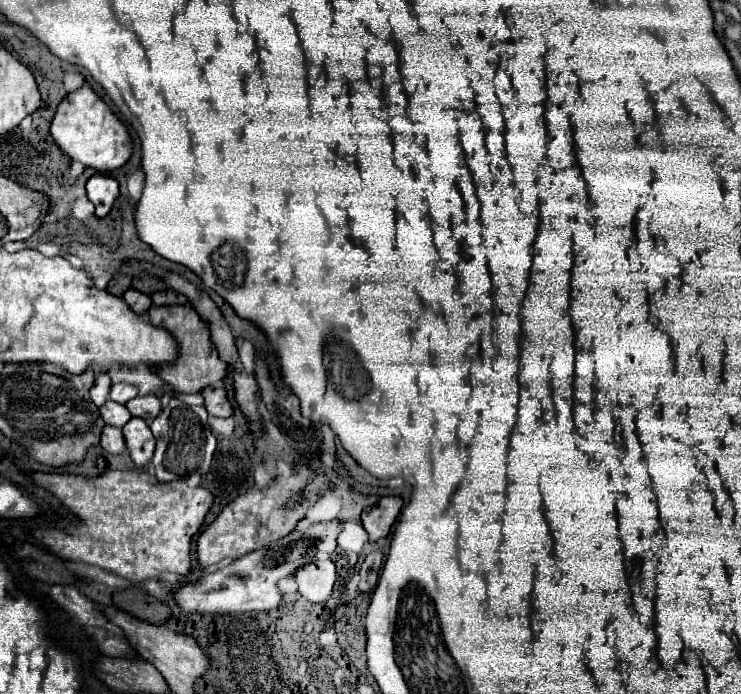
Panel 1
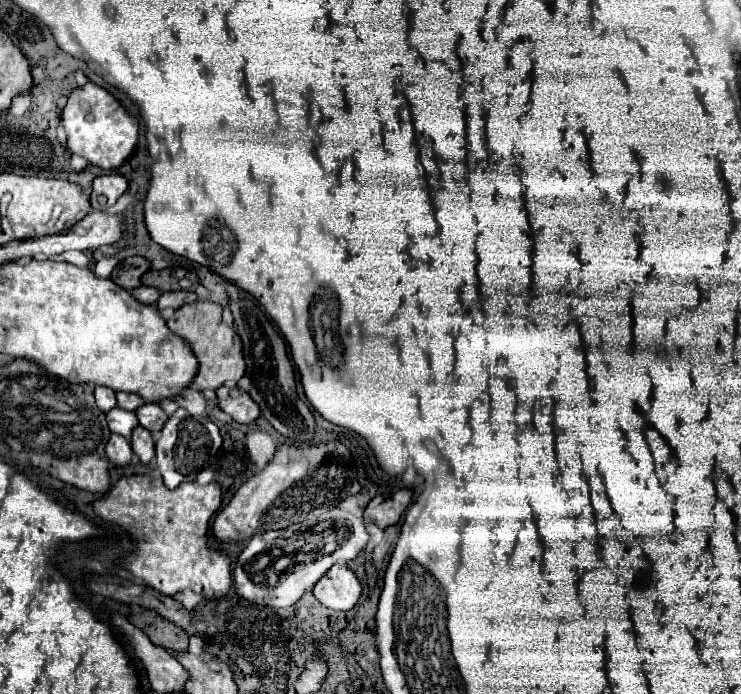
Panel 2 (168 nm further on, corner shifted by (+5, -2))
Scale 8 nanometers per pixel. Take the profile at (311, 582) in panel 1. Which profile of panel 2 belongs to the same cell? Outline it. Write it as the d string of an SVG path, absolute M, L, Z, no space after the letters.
M334 565L314 587L316 599L330 609L350 611L356 607L362 583L348 565Z

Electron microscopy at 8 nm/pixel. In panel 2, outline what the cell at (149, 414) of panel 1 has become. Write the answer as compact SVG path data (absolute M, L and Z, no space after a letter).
M146 403L144 407L140 407L136 411L136 415L138 415L140 425L146 427L150 433L158 433L164 427L164 423L168 421L168 415L156 403Z

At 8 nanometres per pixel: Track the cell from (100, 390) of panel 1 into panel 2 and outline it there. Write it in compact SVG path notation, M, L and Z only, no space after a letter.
M96 387L94 389L94 397L96 397L96 405L106 413L110 409L116 407L116 393L108 387Z

